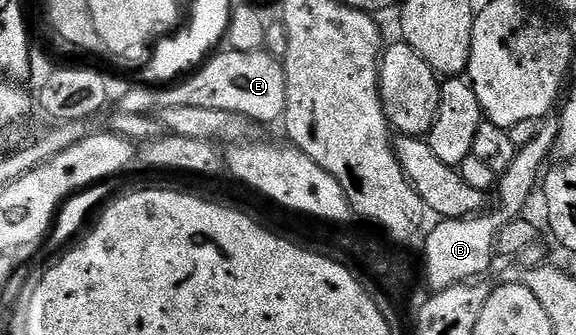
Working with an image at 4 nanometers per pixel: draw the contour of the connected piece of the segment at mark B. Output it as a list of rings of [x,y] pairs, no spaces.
[[[548,117],[543,120],[538,129],[538,137],[534,137],[534,141],[530,141],[530,145],[519,148],[514,157],[514,165],[510,165],[510,169],[506,169],[504,174],[498,179],[498,192],[500,191],[500,211],[496,211],[493,215],[489,213],[481,213],[478,215],[469,215],[466,219],[445,219],[437,222],[437,227],[428,235],[428,240],[424,243],[424,275],[428,278],[428,283],[432,286],[433,292],[441,291],[447,287],[453,287],[459,283],[467,283],[469,281],[479,280],[479,275],[484,275],[492,267],[492,255],[497,254],[496,238],[498,233],[504,227],[505,222],[525,214],[524,206],[532,199],[532,194],[537,194],[538,184],[542,179],[542,172],[545,170],[544,162],[548,158],[553,158],[556,150],[556,138],[560,132],[559,122],[555,118]]]

